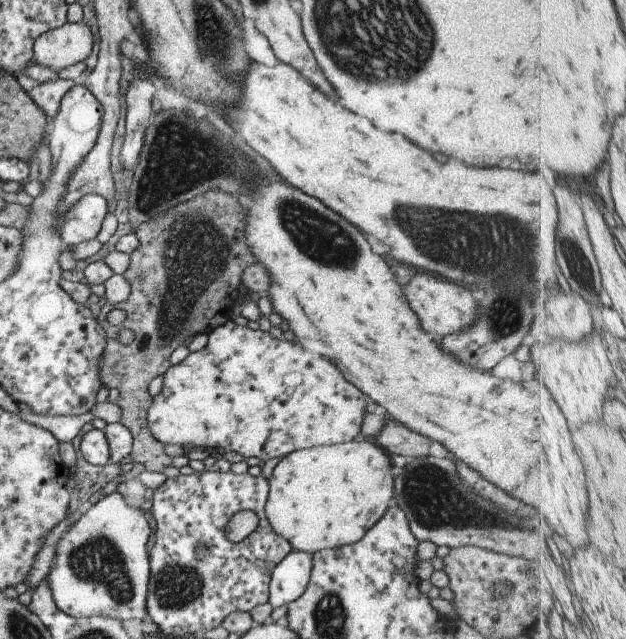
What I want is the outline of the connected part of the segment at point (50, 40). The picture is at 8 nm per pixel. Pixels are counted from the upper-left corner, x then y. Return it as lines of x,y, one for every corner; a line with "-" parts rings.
65,23
41,34
35,41
34,62
59,72
87,60
96,46
95,37
85,23

